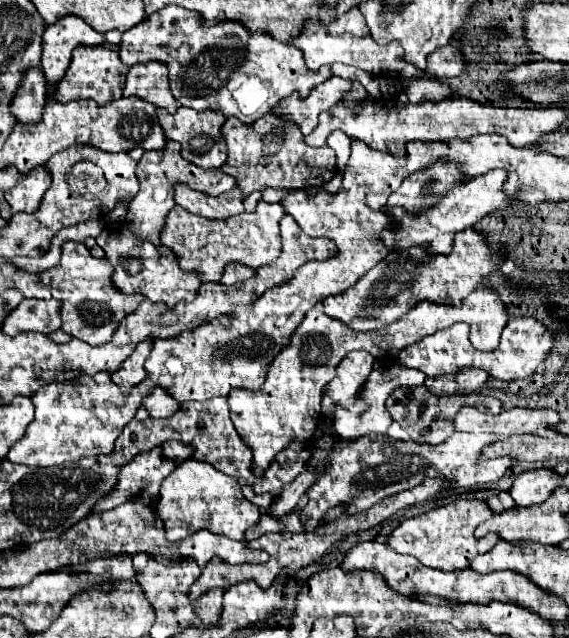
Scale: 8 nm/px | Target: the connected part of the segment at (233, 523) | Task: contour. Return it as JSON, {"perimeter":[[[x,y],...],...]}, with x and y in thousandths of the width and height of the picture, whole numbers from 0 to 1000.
{"perimeter":[[[337,718],[330,724],[316,724],[288,749],[281,762],[281,784],[274,790],[274,803],[288,815],[292,843],[299,850],[327,843],[330,837],[341,837],[355,828],[380,837],[394,837],[408,846],[422,846],[429,840],[429,831],[450,824],[457,809],[457,796],[429,781],[422,759],[411,749],[401,749],[369,727]]]}

